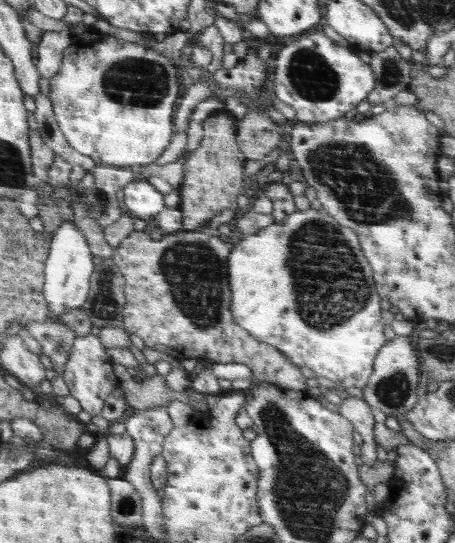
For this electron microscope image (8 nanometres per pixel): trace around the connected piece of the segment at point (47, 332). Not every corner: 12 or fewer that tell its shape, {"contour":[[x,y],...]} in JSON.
{"contour":[[31,322],[27,332],[53,361],[51,388],[71,394],[64,375],[78,335],[70,324]]}

